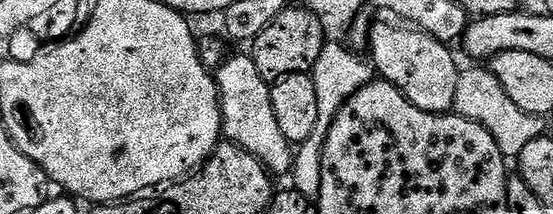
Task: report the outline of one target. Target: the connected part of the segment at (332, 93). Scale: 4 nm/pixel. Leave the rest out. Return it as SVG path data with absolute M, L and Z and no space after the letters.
M328 41L320 48L320 53L316 57L316 63L310 72L314 81L314 89L318 89L318 121L314 125L314 133L305 143L299 144L295 148L294 158L290 168L292 175L291 186L300 195L308 195L308 171L319 173L322 169L322 149L324 148L324 138L328 132L328 126L332 123L338 109L346 102L355 91L373 82L374 68L367 58L364 59L355 50L343 47L340 41Z

